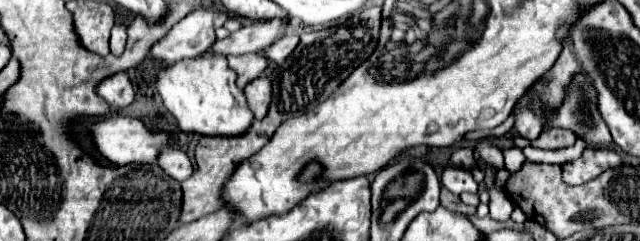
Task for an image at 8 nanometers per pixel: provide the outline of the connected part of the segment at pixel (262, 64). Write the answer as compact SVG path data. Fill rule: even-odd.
M262 52L256 54L242 54L242 56L230 56L228 66L238 74L238 86L244 88L254 78L262 76L268 68L268 60Z

